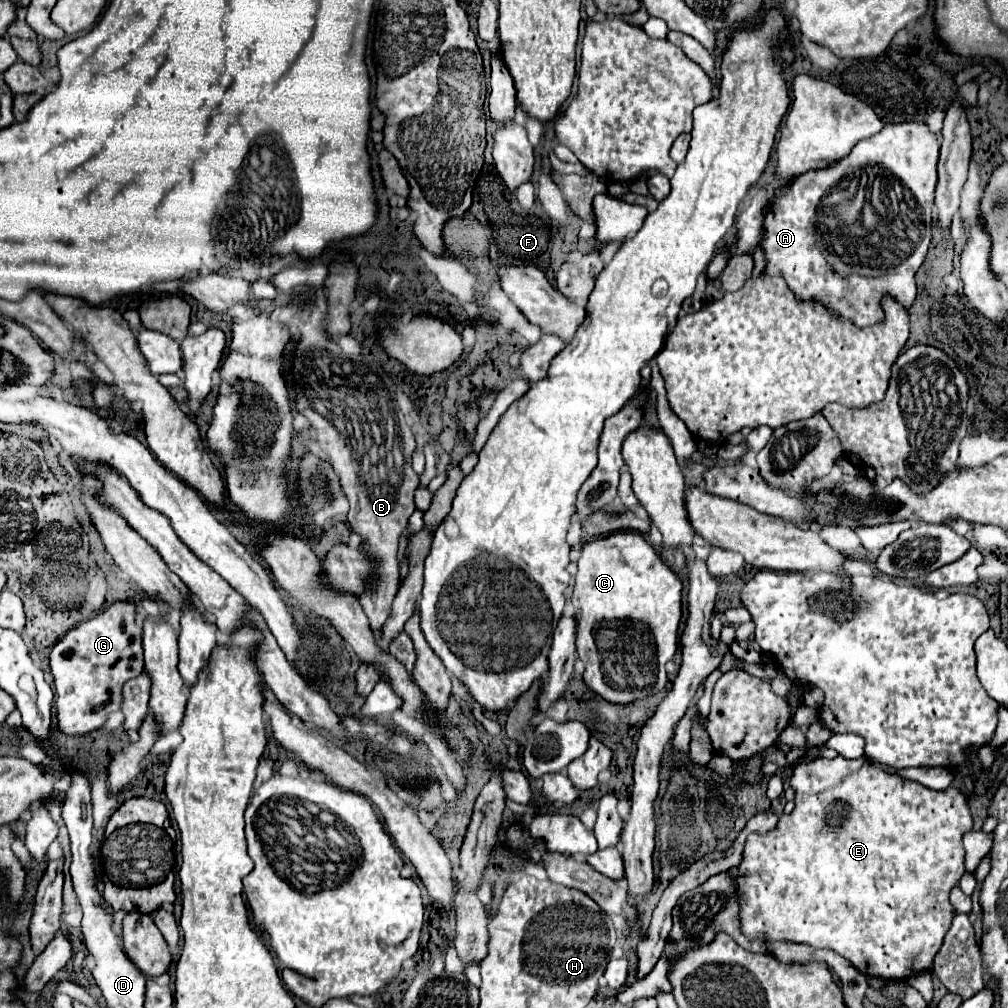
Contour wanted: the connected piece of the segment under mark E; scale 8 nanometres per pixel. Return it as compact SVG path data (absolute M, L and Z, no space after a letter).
M844 756L828 758L814 758L802 766L796 766L790 778L790 786L796 790L794 810L790 816L782 816L778 826L768 832L766 836L750 834L744 848L744 860L738 866L736 886L742 892L740 902L740 920L742 932L748 940L790 940L790 942L806 942L814 948L830 948L844 956L854 968L864 972L866 976L880 976L886 980L902 980L910 978L918 972L930 970L936 952L942 946L942 940L950 928L950 922L956 914L952 908L948 894L952 886L956 886L964 874L964 848L962 848L962 834L972 830L972 816L968 804L958 788L948 786L946 790L932 790L920 782L902 778L898 774L886 772L880 766L866 760L866 756L848 760Z

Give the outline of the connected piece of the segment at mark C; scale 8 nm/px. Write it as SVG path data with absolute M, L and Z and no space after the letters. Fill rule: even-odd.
M616 532L608 538L588 542L578 560L572 594L578 618L576 646L578 658L586 666L586 686L612 704L630 704L662 692L666 686L664 664L670 662L678 650L680 600L682 582L658 558L654 546L642 534ZM640 626L644 626L650 636L644 638Z

